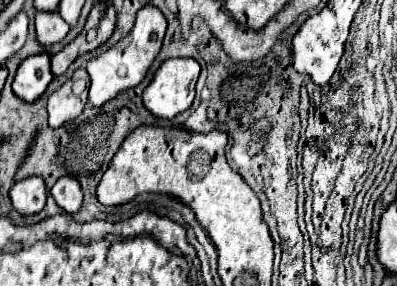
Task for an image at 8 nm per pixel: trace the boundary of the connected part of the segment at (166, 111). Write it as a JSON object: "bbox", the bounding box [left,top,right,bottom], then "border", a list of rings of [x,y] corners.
{"bbox":[142,59,200,119],"border":[[[168,59],[142,93],[144,107],[162,119],[186,111],[196,95],[200,65],[194,59]]]}

